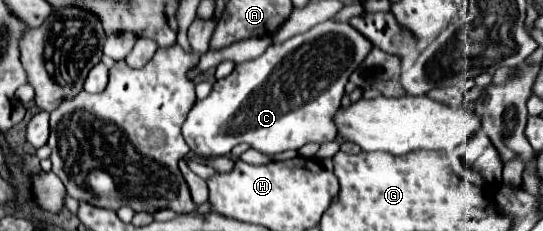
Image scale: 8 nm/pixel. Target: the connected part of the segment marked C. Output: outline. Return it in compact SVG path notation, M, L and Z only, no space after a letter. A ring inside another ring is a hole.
M338 20L320 22L308 32L292 36L282 44L272 42L262 56L236 64L230 76L216 80L210 96L198 100L192 106L182 126L184 140L188 142L192 152L204 158L226 156L240 142L246 142L266 154L278 154L284 150L300 150L306 142L322 144L328 140L336 140L338 130L332 118L340 110L344 86L350 74L364 62L372 48L374 46L368 42L368 38L364 38L354 26Z

